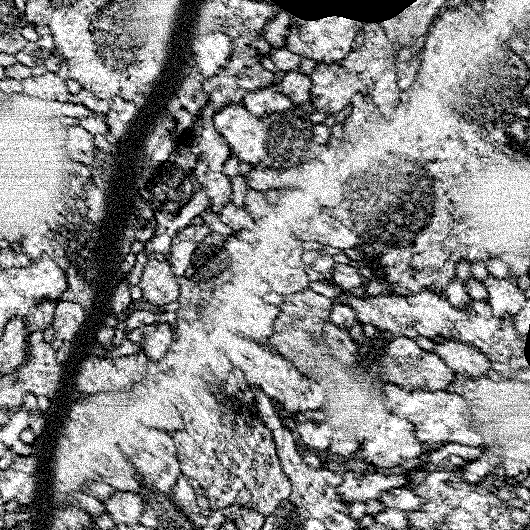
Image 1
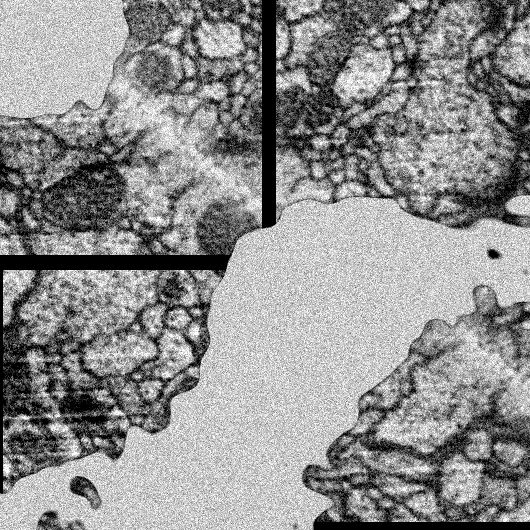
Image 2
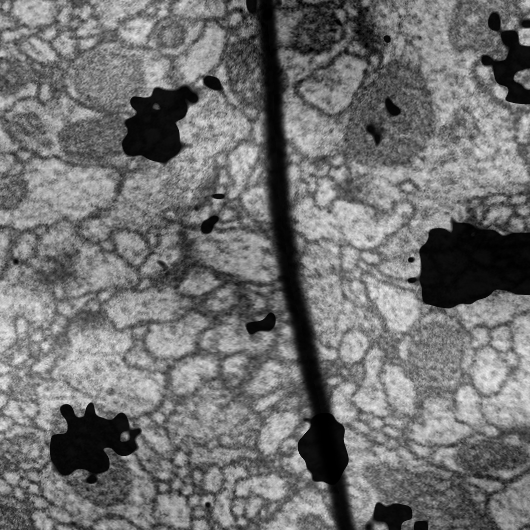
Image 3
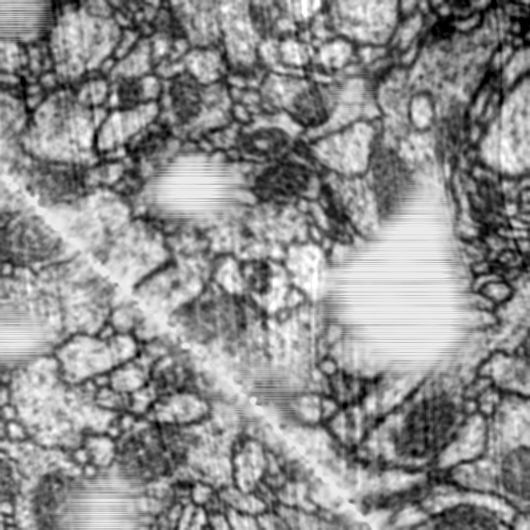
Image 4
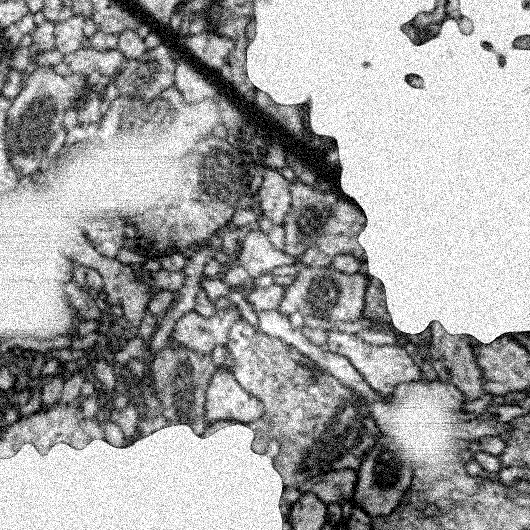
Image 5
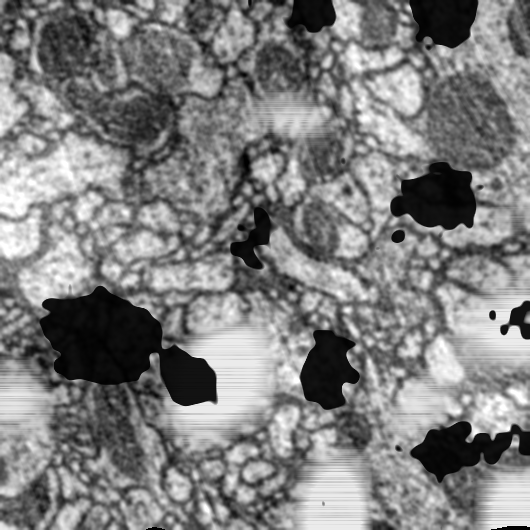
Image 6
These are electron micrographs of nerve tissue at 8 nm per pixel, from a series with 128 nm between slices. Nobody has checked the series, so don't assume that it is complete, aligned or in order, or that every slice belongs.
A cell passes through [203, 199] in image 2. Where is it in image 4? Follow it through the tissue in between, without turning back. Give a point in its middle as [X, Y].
[223, 226]

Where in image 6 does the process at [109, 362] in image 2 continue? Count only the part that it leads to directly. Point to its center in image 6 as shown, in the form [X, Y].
[214, 274]

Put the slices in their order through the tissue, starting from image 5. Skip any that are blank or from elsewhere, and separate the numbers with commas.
5, 1, 6, 3, 4, 2

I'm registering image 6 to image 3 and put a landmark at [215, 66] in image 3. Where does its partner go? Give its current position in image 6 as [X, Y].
[238, 59]

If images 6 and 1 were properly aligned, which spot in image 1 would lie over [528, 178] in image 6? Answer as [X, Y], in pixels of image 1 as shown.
[446, 258]

